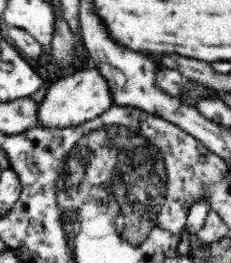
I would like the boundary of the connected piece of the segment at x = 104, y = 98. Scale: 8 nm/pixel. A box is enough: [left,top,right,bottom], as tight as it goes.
[37,68,113,127]

